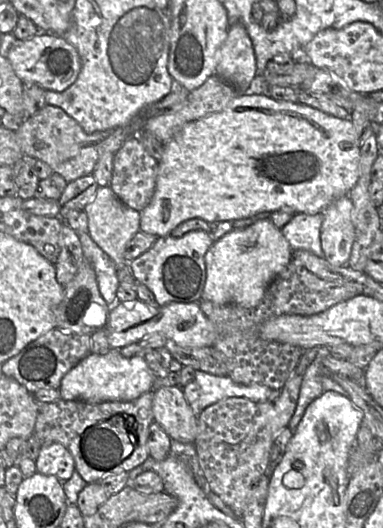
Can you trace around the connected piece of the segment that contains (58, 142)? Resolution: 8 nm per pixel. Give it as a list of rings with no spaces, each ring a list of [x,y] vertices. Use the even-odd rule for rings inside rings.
[[[174,80],[171,93],[144,108],[130,124],[94,133],[85,132],[77,121],[62,108],[45,105],[35,115],[24,119],[23,124],[16,131],[18,143],[25,157],[43,160],[52,168],[53,172],[60,174],[69,183],[92,174],[100,156],[104,152],[116,153],[128,138],[136,135],[143,128],[147,119],[158,114],[178,111],[189,93],[189,90]]]

